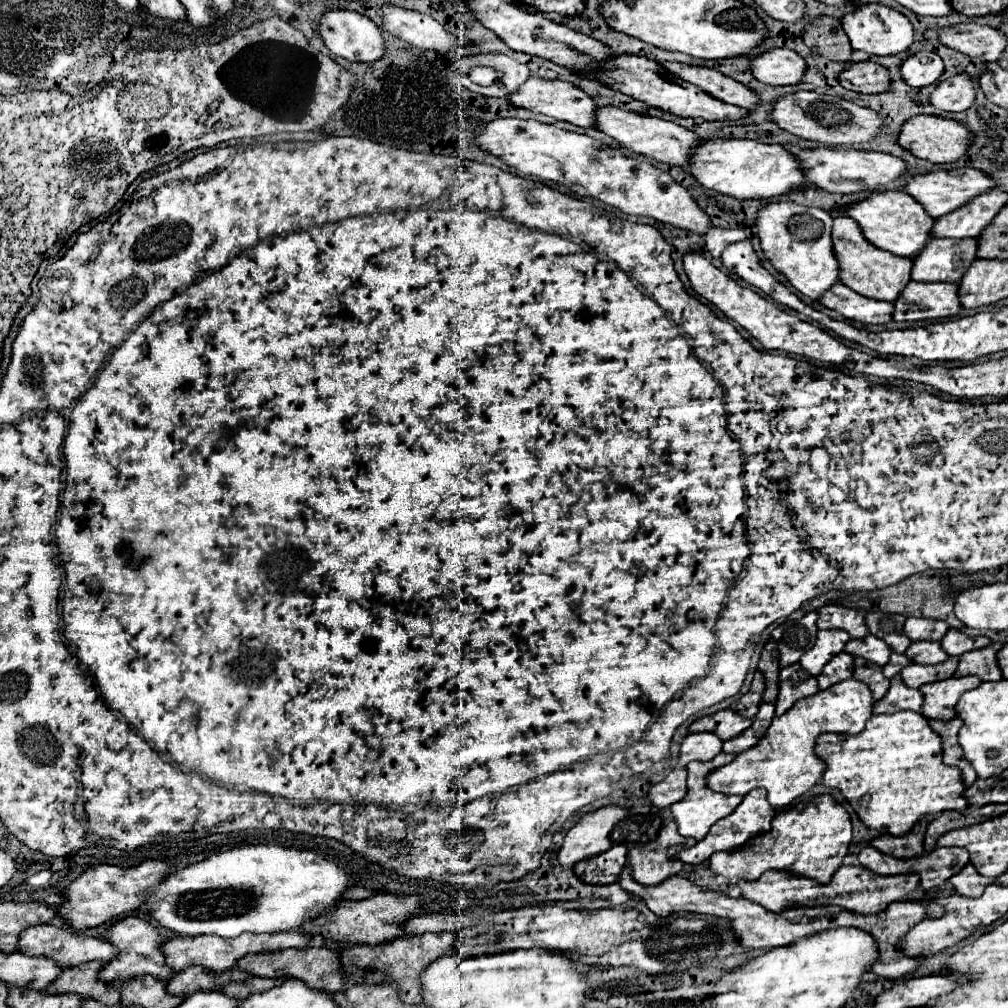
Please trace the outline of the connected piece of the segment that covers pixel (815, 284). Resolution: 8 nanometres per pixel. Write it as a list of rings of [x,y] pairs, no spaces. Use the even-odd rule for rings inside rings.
[[[771,202],[757,214],[759,240],[775,270],[787,276],[791,286],[811,300],[819,300],[833,284],[839,284],[839,264],[831,242],[833,218],[821,208],[807,208],[795,202]]]

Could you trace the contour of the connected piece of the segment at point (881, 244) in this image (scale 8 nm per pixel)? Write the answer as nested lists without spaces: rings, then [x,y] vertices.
[[[873,192],[865,200],[859,200],[857,204],[849,206],[847,216],[857,220],[865,238],[871,244],[897,256],[915,258],[933,238],[931,228],[935,224],[935,218],[931,218],[925,208],[907,192]]]

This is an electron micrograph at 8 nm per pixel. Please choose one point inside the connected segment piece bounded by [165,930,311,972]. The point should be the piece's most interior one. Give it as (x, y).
(216, 953)

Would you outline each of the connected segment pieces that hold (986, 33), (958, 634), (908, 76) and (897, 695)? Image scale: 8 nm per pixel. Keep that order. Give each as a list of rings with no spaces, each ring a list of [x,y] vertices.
[[[961,24],[943,28],[939,32],[939,40],[969,58],[979,60],[999,60],[1001,52],[1007,48],[1007,36],[999,28],[991,26],[971,26],[971,30],[963,32]]]
[[[949,628],[949,632],[941,640],[941,646],[949,656],[961,656],[963,652],[969,652],[975,648],[975,640],[957,628]]]
[[[917,52],[901,64],[903,80],[913,88],[935,84],[943,76],[943,72],[943,60],[935,52]]]
[[[895,676],[891,680],[889,692],[873,704],[873,714],[895,714],[899,710],[913,710],[921,712],[921,692],[915,688],[907,688],[901,680],[901,676]]]

